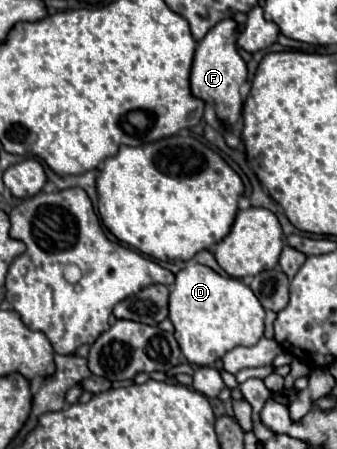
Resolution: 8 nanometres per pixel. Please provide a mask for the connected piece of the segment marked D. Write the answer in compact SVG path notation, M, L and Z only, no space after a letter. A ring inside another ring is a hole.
M190 263L186 265L178 275L176 283L170 291L170 321L174 323L174 337L182 349L182 355L188 359L190 365L198 367L210 367L216 365L230 349L238 345L256 345L260 337L264 335L264 307L260 305L258 297L252 293L248 285L244 285L240 279L232 277L222 277L214 269L200 265L200 263Z

